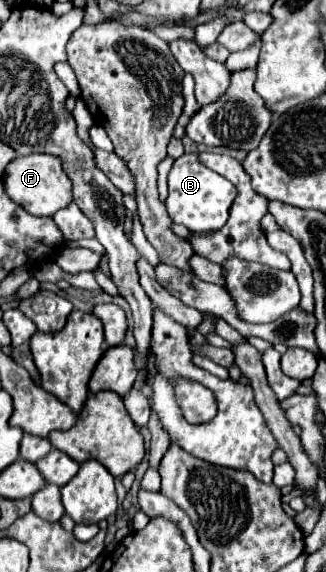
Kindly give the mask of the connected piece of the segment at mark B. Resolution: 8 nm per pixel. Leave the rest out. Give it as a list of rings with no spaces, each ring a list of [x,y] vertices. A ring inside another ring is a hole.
[[[189,153],[175,159],[169,171],[169,197],[165,205],[173,221],[183,223],[191,231],[209,231],[223,227],[235,195],[237,191],[227,179],[199,163],[197,153]]]

